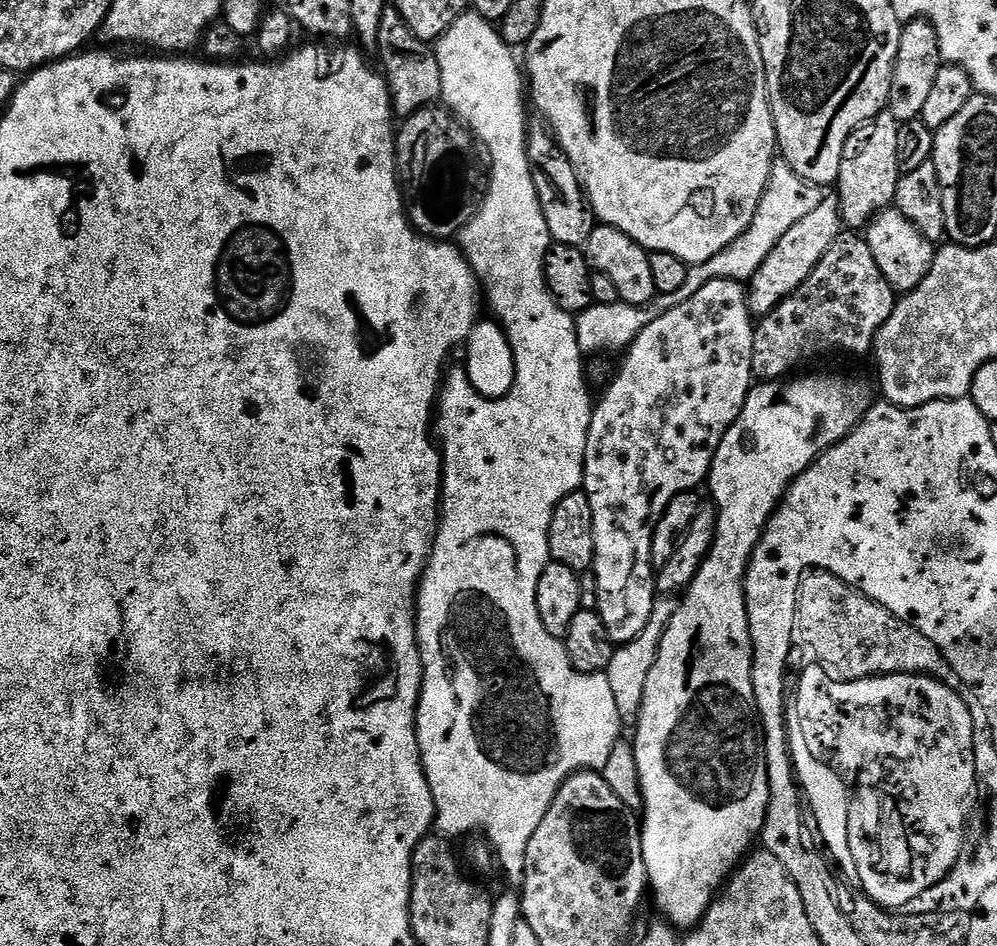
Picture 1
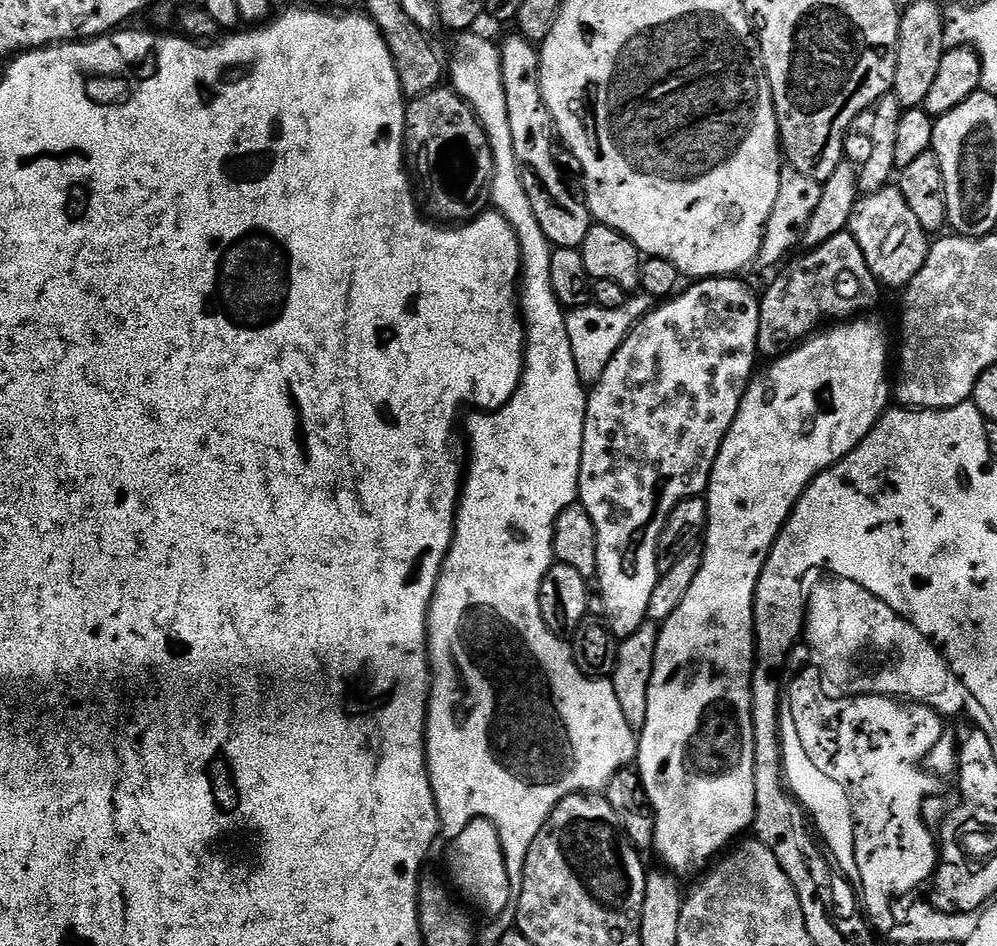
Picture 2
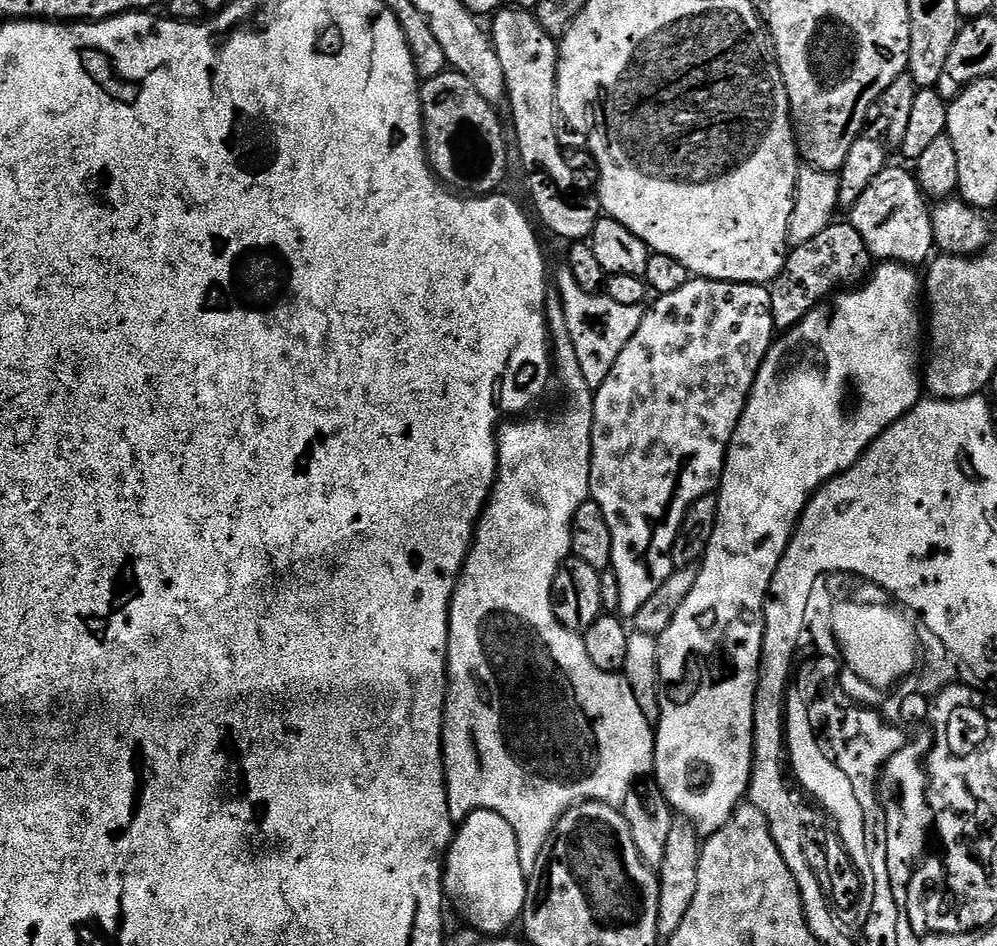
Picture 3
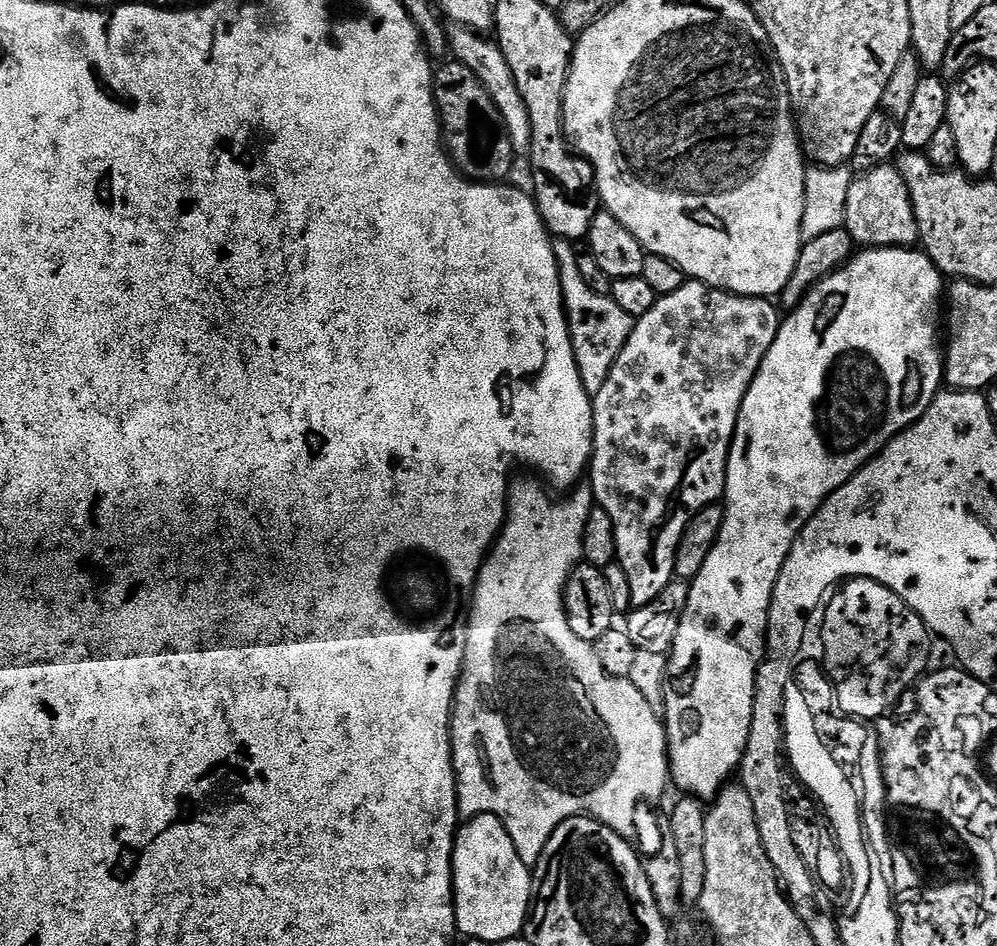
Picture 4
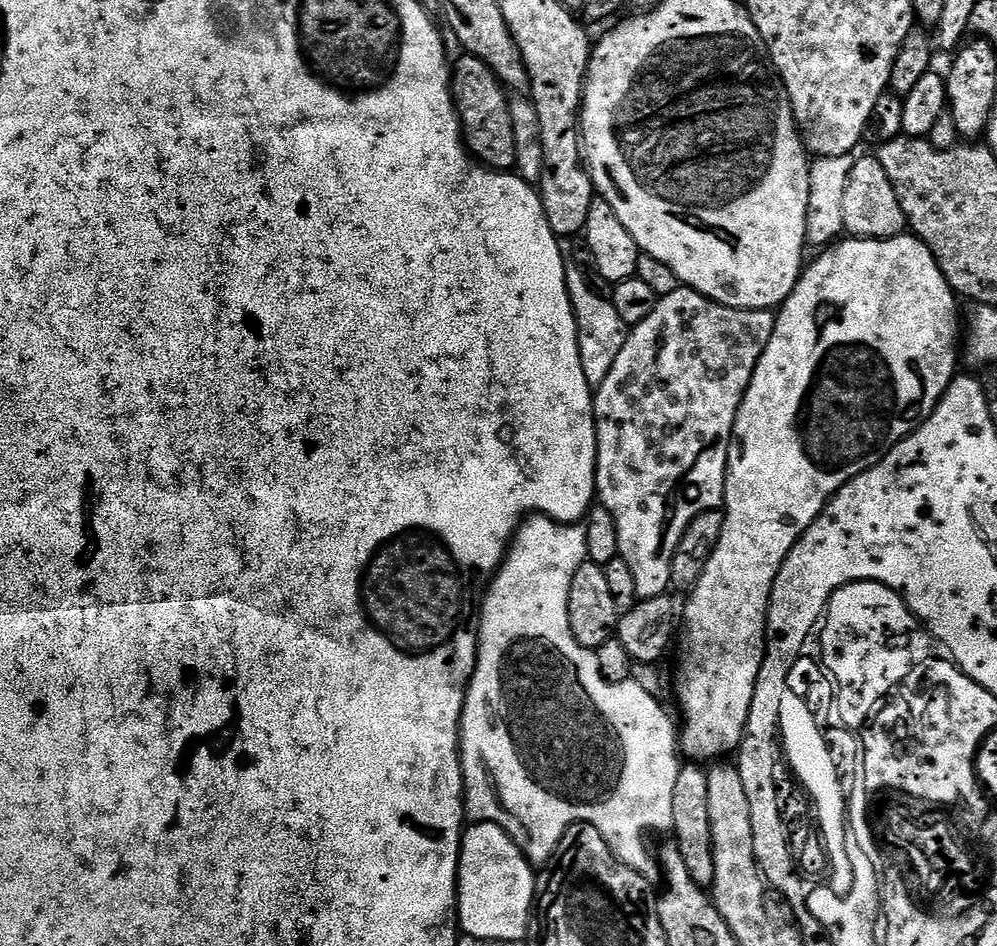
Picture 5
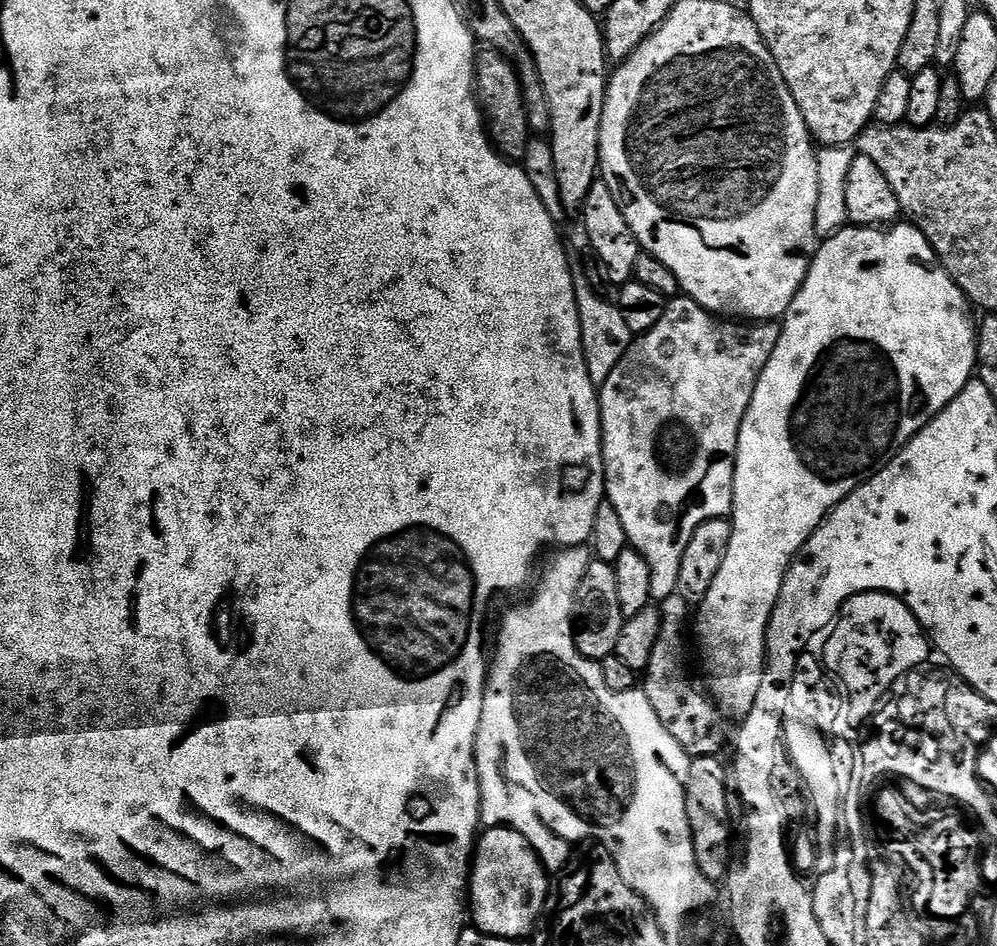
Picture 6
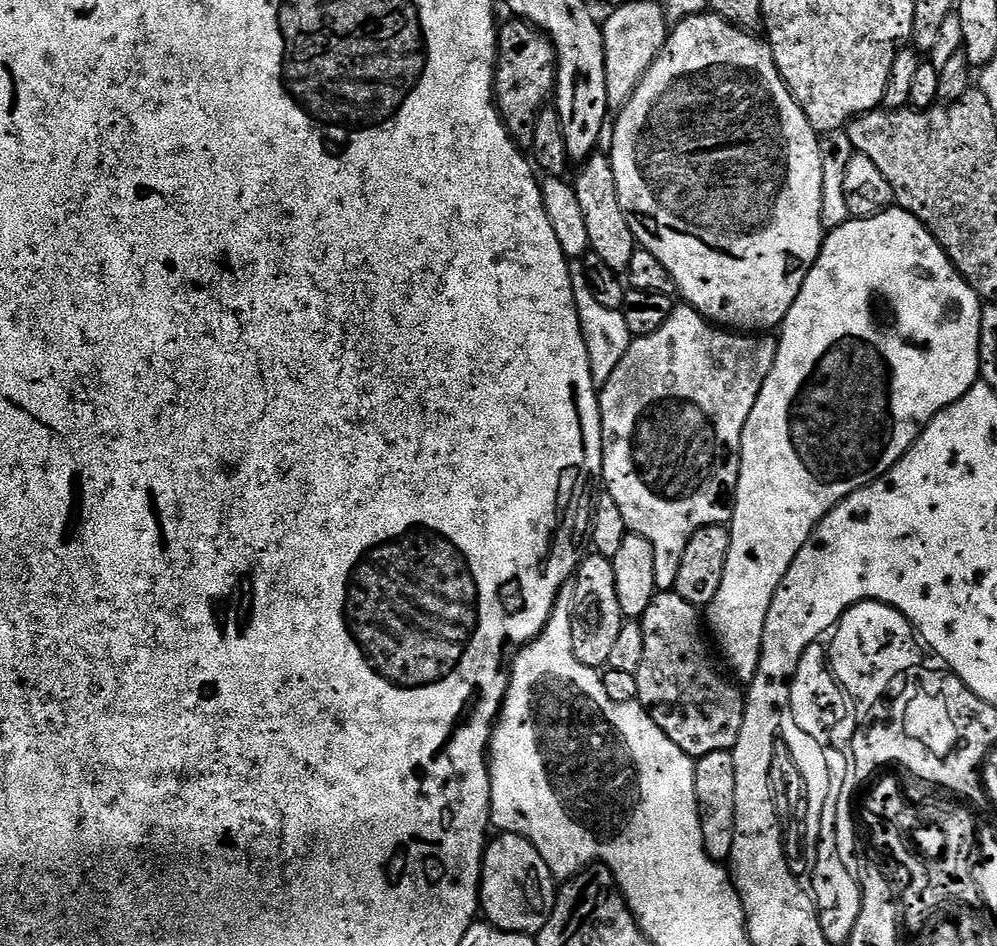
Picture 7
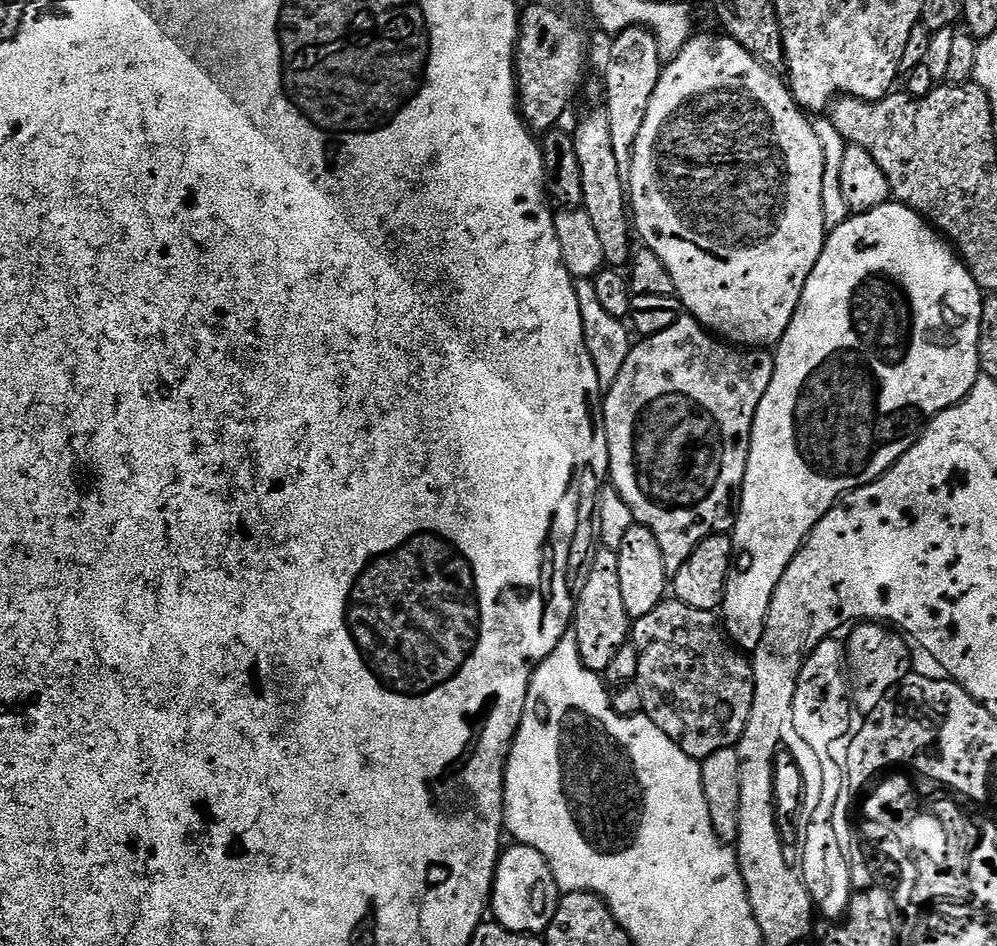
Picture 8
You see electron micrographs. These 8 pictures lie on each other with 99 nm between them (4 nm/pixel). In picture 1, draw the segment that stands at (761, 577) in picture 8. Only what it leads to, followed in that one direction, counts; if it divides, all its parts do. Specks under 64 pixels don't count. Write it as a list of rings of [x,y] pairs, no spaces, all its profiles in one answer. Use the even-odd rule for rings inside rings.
[[[804,376],[801,380],[785,378],[779,382],[760,382],[748,391],[746,402],[740,411],[740,417],[726,430],[722,442],[712,459],[712,469],[708,471],[707,487],[712,487],[711,503],[718,509],[716,514],[716,537],[712,543],[704,565],[698,570],[694,582],[683,593],[684,601],[675,605],[670,622],[664,631],[660,649],[656,655],[654,666],[650,670],[650,678],[646,678],[646,690],[640,707],[640,718],[634,725],[636,740],[634,747],[638,758],[638,778],[640,793],[644,799],[642,823],[640,824],[640,841],[642,842],[642,858],[646,862],[648,882],[651,891],[656,891],[656,904],[660,907],[659,915],[669,924],[680,930],[691,930],[700,923],[708,907],[712,905],[718,889],[736,871],[738,865],[749,855],[753,847],[752,839],[759,837],[764,831],[764,819],[768,813],[770,786],[768,785],[768,755],[764,753],[765,730],[760,722],[760,711],[754,698],[752,685],[752,639],[748,625],[748,611],[744,597],[744,576],[748,573],[748,563],[752,560],[752,551],[758,546],[760,535],[768,519],[776,512],[777,507],[789,486],[798,479],[827,448],[833,448],[842,438],[846,438],[860,424],[860,420],[868,413],[874,403],[874,397],[860,380],[851,380],[848,376]]]

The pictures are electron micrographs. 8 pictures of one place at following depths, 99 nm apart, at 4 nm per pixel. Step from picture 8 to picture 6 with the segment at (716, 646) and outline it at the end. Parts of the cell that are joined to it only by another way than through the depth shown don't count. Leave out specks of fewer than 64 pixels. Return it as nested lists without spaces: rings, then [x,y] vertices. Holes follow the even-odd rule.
[[[671,596],[659,601],[660,629],[654,650],[650,650],[650,662],[642,673],[642,691],[650,698],[654,714],[666,730],[682,746],[688,757],[720,756],[724,748],[725,717],[721,716],[711,695],[703,687],[692,681],[688,673],[688,644],[684,641],[684,631],[690,628],[690,605],[681,596]]]

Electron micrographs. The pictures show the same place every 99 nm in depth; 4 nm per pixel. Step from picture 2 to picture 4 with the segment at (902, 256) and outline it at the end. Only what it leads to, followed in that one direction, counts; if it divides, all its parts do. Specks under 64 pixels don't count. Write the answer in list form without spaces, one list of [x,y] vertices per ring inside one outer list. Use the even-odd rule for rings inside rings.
[[[899,167],[870,168],[853,179],[850,194],[846,194],[844,227],[847,228],[853,241],[865,249],[912,248],[919,241],[920,235],[918,234],[918,222],[914,218],[914,206],[910,202],[910,194],[906,190],[906,182],[900,176]]]

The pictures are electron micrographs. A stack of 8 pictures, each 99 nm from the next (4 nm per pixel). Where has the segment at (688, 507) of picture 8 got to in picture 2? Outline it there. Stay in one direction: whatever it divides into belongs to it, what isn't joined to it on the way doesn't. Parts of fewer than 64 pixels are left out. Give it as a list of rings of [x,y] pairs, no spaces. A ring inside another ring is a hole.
[[[721,276],[719,278],[704,278],[693,288],[685,287],[679,294],[657,303],[652,311],[638,321],[625,341],[606,366],[598,381],[595,382],[588,398],[588,421],[584,431],[584,461],[580,471],[580,495],[585,508],[592,514],[596,526],[596,541],[598,542],[598,581],[604,587],[604,608],[608,611],[607,623],[611,624],[617,636],[627,638],[645,627],[650,610],[650,598],[654,595],[656,583],[662,575],[662,553],[660,551],[660,536],[664,532],[670,514],[684,500],[692,496],[707,493],[708,484],[712,480],[714,462],[720,453],[722,442],[734,422],[740,409],[744,392],[754,379],[757,371],[756,360],[760,346],[758,332],[760,330],[760,296],[748,284],[743,284],[740,278]]]

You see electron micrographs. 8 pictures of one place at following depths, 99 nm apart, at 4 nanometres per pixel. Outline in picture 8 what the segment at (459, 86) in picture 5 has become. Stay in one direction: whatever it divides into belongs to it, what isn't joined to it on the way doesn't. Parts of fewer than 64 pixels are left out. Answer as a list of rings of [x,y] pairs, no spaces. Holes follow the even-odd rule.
[[[532,4],[520,12],[520,37],[516,39],[518,111],[533,133],[546,133],[561,123],[576,96],[587,60],[588,40],[566,13],[548,4]]]

